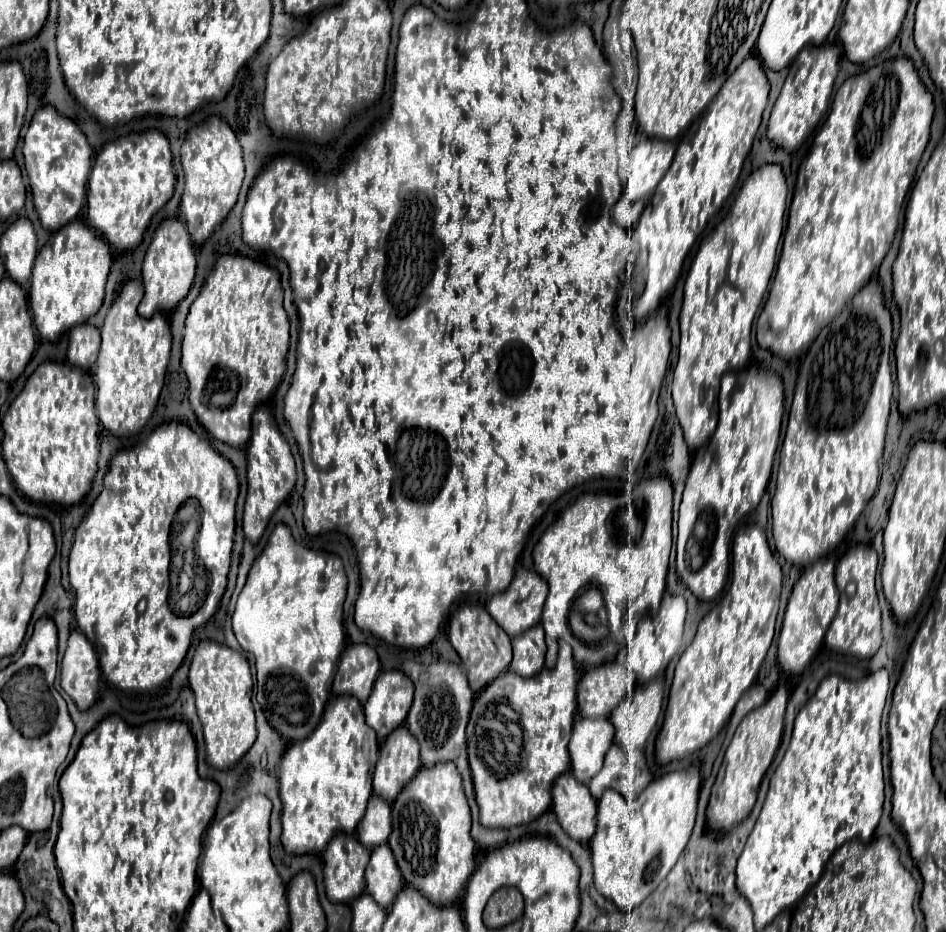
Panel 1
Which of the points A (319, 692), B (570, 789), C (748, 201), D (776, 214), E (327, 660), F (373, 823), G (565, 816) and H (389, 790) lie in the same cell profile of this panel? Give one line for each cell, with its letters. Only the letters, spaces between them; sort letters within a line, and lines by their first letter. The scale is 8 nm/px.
A E
B G
C D
F
H

